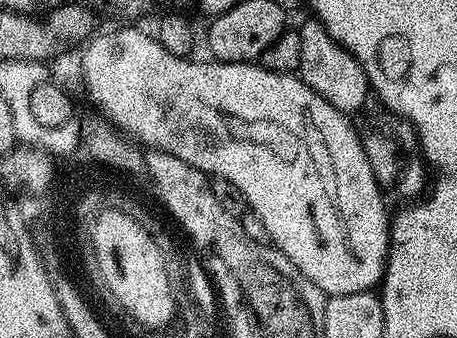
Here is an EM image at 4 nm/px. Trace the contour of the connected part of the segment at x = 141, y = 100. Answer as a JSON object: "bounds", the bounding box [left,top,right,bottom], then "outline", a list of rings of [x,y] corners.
{"bounds":[82,24,391,296],"outline":[[[125,24],[125,27],[123,27],[122,30],[109,30],[106,34],[99,34],[100,33],[90,37],[87,45],[84,47],[82,56],[82,80],[85,83],[85,94],[87,95],[87,98],[90,98],[90,100],[98,106],[94,107],[96,107],[102,115],[108,118],[118,131],[124,132],[124,130],[126,130],[131,137],[138,138],[139,141],[143,142],[146,145],[145,147],[167,152],[171,156],[175,156],[179,160],[191,164],[197,170],[202,170],[206,176],[231,180],[231,184],[235,184],[235,188],[239,188],[242,198],[245,199],[246,207],[248,207],[255,216],[259,216],[259,220],[263,220],[263,225],[267,228],[267,236],[269,237],[270,243],[276,246],[279,252],[283,252],[283,256],[287,256],[287,260],[291,260],[291,264],[295,264],[295,268],[299,268],[299,272],[303,272],[303,276],[307,276],[307,280],[311,280],[325,295],[332,296],[335,294],[350,294],[351,292],[373,290],[374,287],[380,283],[381,279],[385,276],[385,257],[389,255],[389,224],[391,221],[391,214],[390,211],[385,211],[385,202],[381,199],[383,187],[376,182],[375,176],[372,175],[371,165],[367,162],[367,153],[364,152],[362,135],[360,133],[357,134],[356,128],[349,123],[351,118],[348,113],[333,107],[323,95],[319,94],[319,92],[312,91],[296,73],[280,74],[279,72],[271,72],[267,68],[260,66],[257,62],[219,62],[216,60],[208,60],[209,62],[193,62],[194,60],[190,60],[189,58],[171,56],[171,52],[167,52],[167,48],[163,48],[163,44],[159,44],[156,37],[154,37],[150,31],[148,34],[145,30],[136,30],[136,28],[133,27],[133,24]]]}

